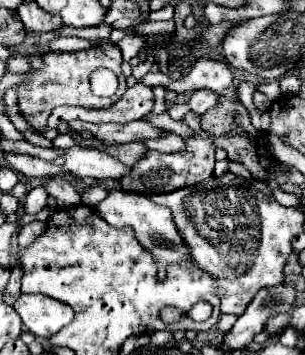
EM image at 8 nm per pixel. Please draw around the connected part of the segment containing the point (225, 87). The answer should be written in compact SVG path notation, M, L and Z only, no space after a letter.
M203 57L199 59L193 69L180 80L173 80L158 71L149 72L144 76L142 83L150 86L166 86L177 94L193 93L199 89L211 89L221 97L229 97L231 101L238 101L237 87L233 87L233 73L231 69L217 59Z

